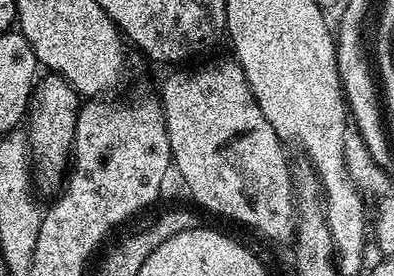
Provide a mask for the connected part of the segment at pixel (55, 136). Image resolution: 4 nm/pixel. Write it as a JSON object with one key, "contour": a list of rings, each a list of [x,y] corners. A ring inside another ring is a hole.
{"contour":[[[45,75],[36,86],[32,104],[27,117],[27,144],[31,150],[31,169],[35,174],[35,185],[40,192],[42,189],[45,193],[56,194],[62,188],[63,175],[68,174],[71,168],[73,140],[77,135],[79,94],[61,77]]]}

